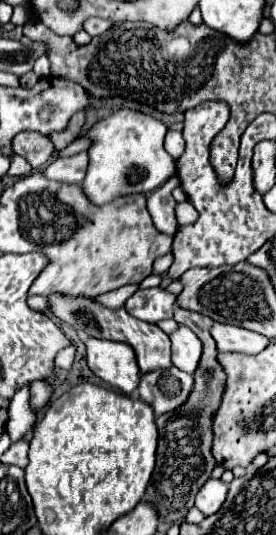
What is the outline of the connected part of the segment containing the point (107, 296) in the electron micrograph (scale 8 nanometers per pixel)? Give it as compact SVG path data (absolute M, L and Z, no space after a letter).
M127 284L127 286L121 286L117 290L111 290L111 292L105 292L97 298L93 298L93 302L97 300L101 306L107 306L107 308L121 308L125 304L125 300L137 290L139 286L137 284Z

